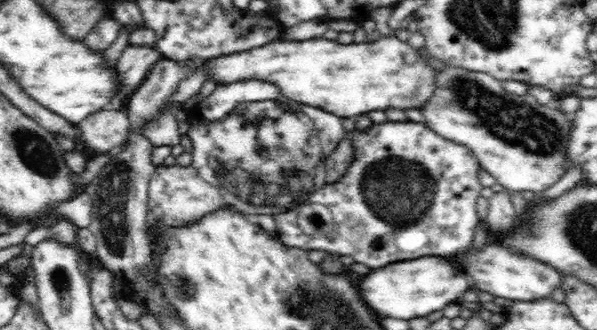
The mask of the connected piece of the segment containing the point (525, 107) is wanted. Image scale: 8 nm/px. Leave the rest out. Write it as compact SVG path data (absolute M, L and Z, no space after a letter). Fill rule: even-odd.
M448 65L444 70L435 70L435 82L435 94L423 106L425 124L444 139L465 145L480 162L480 166L495 178L496 187L509 192L532 191L537 194L553 186L565 174L565 144L569 142L573 114L563 113L559 109L560 98L541 105L530 93L515 95L507 92L500 81L490 74Z

